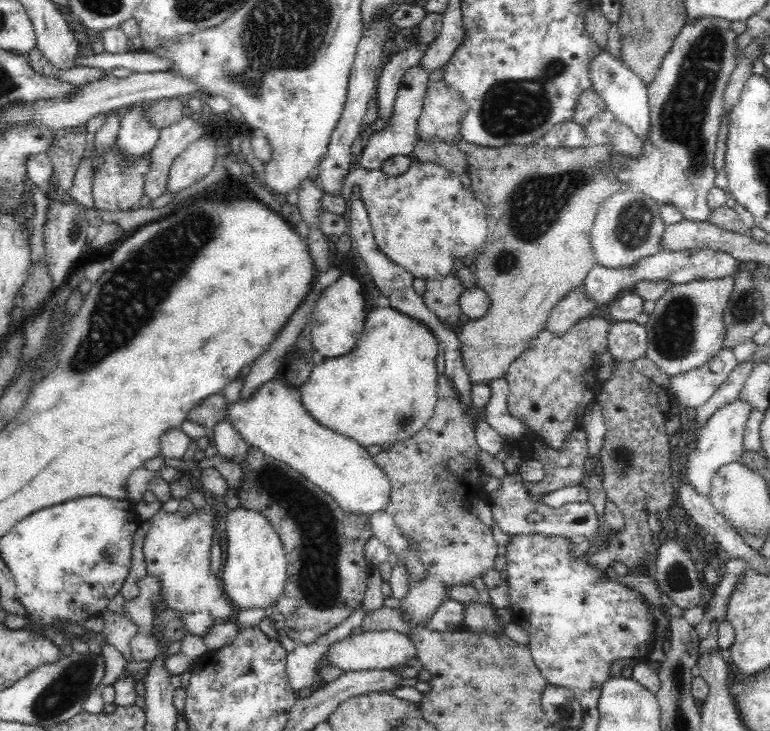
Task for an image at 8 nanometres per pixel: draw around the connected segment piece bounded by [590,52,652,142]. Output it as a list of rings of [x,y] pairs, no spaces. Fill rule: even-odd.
[[[602,52],[598,58],[592,60],[592,80],[594,80],[594,90],[602,96],[602,100],[608,106],[608,112],[616,116],[618,122],[626,124],[630,132],[640,138],[642,142],[648,142],[652,138],[652,124],[650,124],[650,98],[648,98],[648,86],[644,86],[642,78],[636,76],[628,66],[622,62],[616,62],[610,54]]]

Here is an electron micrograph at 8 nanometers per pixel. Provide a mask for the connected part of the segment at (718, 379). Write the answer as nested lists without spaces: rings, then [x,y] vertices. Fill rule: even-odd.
[[[724,348],[704,366],[672,376],[668,390],[674,392],[676,400],[686,406],[688,414],[692,414],[698,406],[706,404],[716,394],[716,390],[726,382],[738,364],[740,362],[736,360],[734,350]]]

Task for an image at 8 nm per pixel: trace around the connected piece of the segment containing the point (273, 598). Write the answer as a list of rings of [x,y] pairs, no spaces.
[[[240,506],[226,516],[226,562],[222,568],[224,596],[236,612],[276,608],[288,582],[288,562],[280,536],[262,514]]]

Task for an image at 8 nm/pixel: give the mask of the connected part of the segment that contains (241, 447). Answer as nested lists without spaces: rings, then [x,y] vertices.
[[[222,420],[214,426],[214,440],[216,440],[216,456],[228,460],[232,464],[242,464],[248,456],[250,444],[234,430],[228,420]]]

